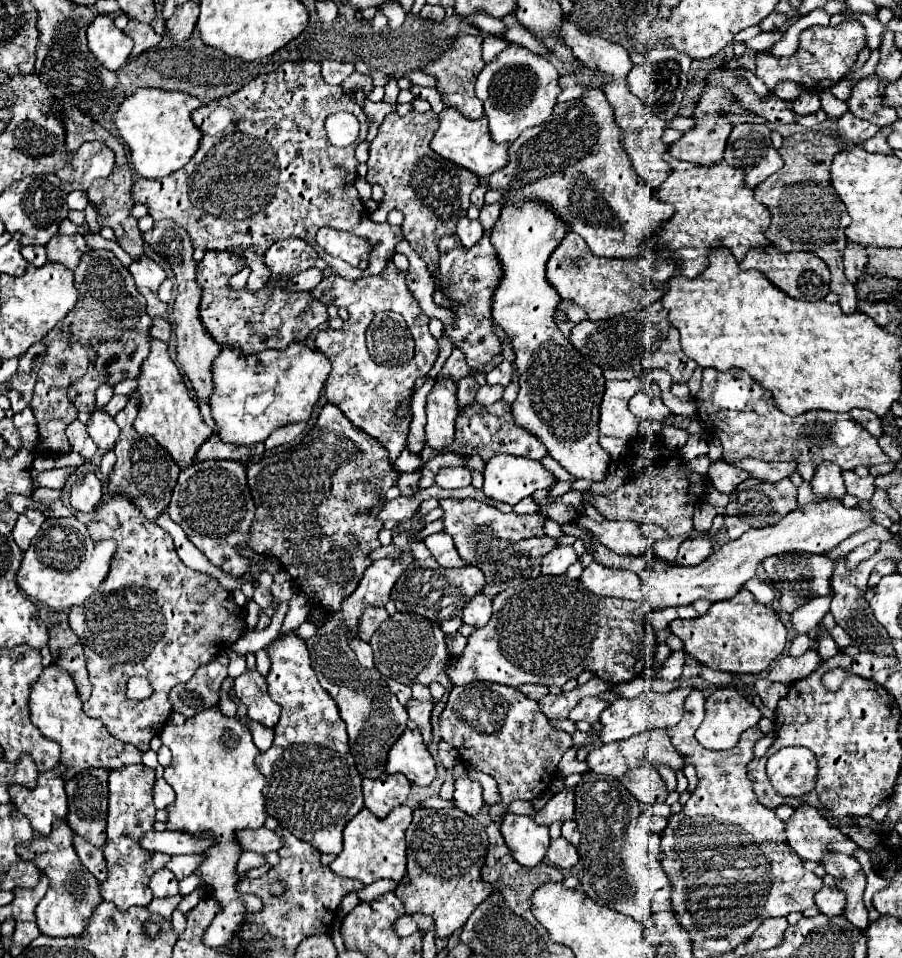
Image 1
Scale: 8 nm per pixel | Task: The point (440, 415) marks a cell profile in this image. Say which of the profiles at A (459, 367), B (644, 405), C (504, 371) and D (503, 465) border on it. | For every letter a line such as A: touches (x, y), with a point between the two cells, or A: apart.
A: touches (446, 379)
B: apart
C: apart
D: apart

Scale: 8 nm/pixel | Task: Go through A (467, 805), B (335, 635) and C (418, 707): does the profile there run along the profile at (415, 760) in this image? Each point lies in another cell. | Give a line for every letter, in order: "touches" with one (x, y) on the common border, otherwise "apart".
A: apart
B: touches (390, 747)
C: touches (420, 732)

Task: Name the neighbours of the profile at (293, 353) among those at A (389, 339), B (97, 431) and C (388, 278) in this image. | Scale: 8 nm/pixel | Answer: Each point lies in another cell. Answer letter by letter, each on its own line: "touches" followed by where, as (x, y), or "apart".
A: apart
B: apart
C: touches (329, 361)

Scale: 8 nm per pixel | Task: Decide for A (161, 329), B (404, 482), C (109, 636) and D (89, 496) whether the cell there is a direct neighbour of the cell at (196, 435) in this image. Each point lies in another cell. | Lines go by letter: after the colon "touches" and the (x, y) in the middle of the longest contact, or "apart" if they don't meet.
A: touches (159, 339)
B: apart
C: apart
D: apart

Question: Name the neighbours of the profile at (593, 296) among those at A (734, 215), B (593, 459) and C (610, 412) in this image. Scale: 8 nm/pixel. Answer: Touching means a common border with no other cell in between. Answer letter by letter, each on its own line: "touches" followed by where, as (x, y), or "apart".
A: touches (672, 258)
B: touches (545, 269)
C: apart

